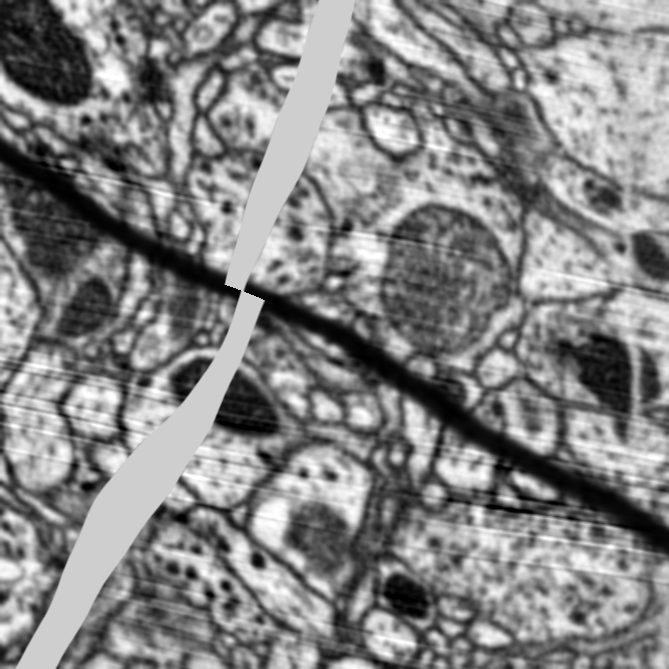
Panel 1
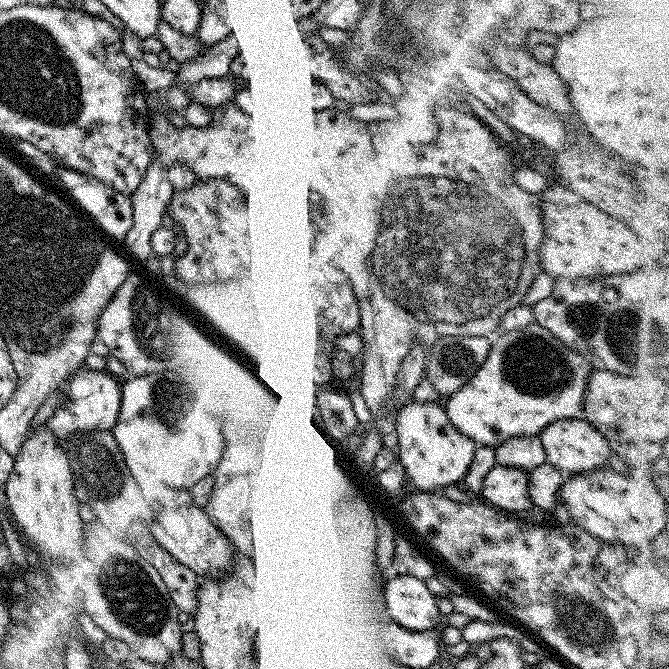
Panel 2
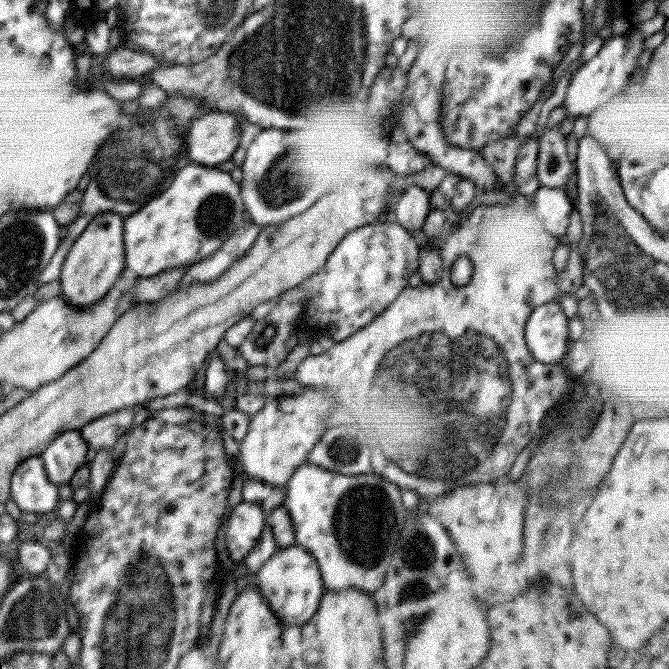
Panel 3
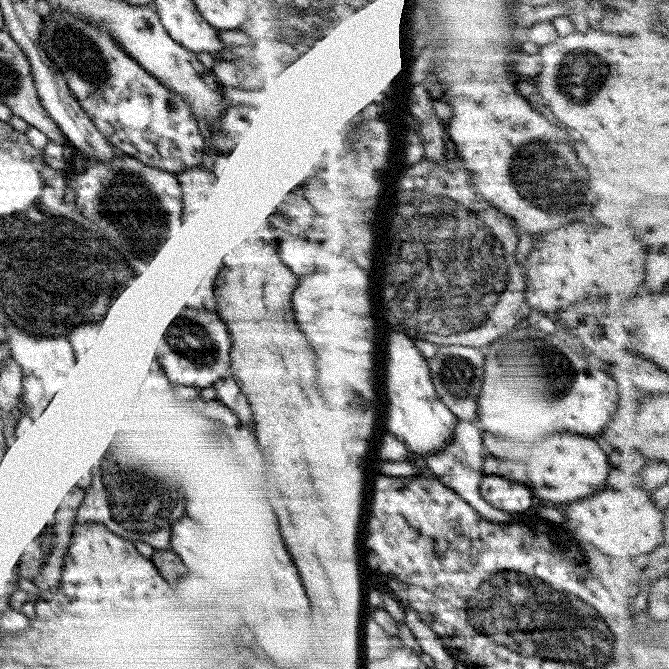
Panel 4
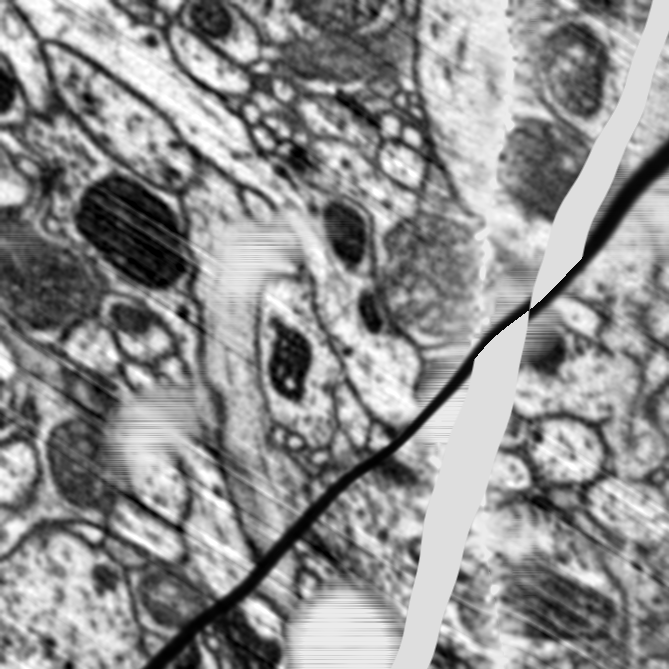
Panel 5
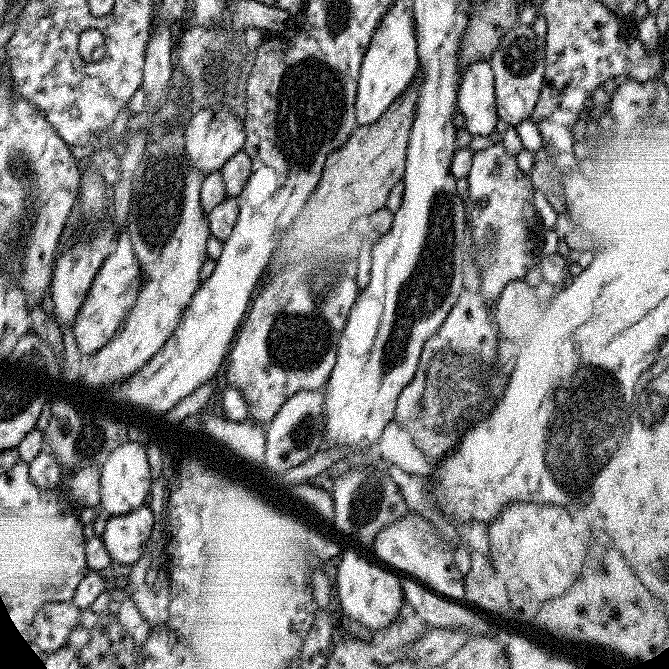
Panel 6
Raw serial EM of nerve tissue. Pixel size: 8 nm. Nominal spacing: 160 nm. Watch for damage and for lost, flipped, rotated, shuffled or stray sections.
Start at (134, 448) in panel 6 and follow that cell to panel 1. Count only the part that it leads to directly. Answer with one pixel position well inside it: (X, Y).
(384, 634)

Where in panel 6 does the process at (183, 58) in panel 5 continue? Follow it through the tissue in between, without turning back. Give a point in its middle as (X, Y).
(477, 101)

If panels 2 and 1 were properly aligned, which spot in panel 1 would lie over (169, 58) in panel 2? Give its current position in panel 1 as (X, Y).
(182, 37)

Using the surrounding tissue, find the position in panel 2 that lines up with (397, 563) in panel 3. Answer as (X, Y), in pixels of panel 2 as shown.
(596, 346)

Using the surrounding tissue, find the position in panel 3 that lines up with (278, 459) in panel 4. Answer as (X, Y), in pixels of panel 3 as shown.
(207, 281)

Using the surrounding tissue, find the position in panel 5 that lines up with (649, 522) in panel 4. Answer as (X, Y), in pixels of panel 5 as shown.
(647, 502)

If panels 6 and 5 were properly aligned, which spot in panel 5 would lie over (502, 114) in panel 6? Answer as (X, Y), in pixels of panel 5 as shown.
(250, 74)

